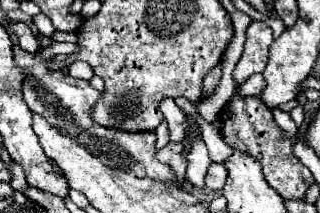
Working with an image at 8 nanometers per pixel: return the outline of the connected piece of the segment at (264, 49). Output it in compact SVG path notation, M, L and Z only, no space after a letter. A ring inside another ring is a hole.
M253 21L247 29L247 41L245 41L243 55L233 71L233 79L237 85L247 81L255 73L263 73L263 69L267 65L267 55L269 55L271 43L273 43L271 27L267 27L261 21Z

